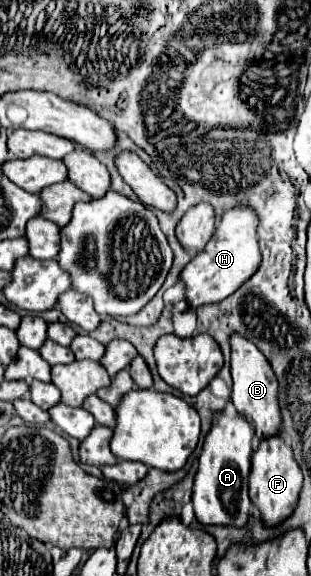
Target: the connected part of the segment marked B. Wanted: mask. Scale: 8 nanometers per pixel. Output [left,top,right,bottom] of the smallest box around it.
[230,333,280,439]

